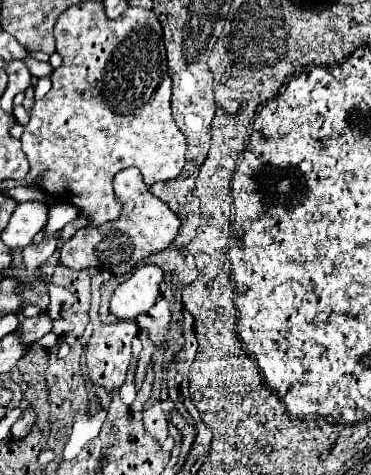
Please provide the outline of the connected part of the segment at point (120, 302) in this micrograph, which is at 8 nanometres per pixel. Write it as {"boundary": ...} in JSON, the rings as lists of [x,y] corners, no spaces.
{"boundary":[[[139,265],[135,273],[121,283],[111,297],[111,313],[117,319],[133,319],[147,313],[159,297],[163,271],[157,265]]]}

